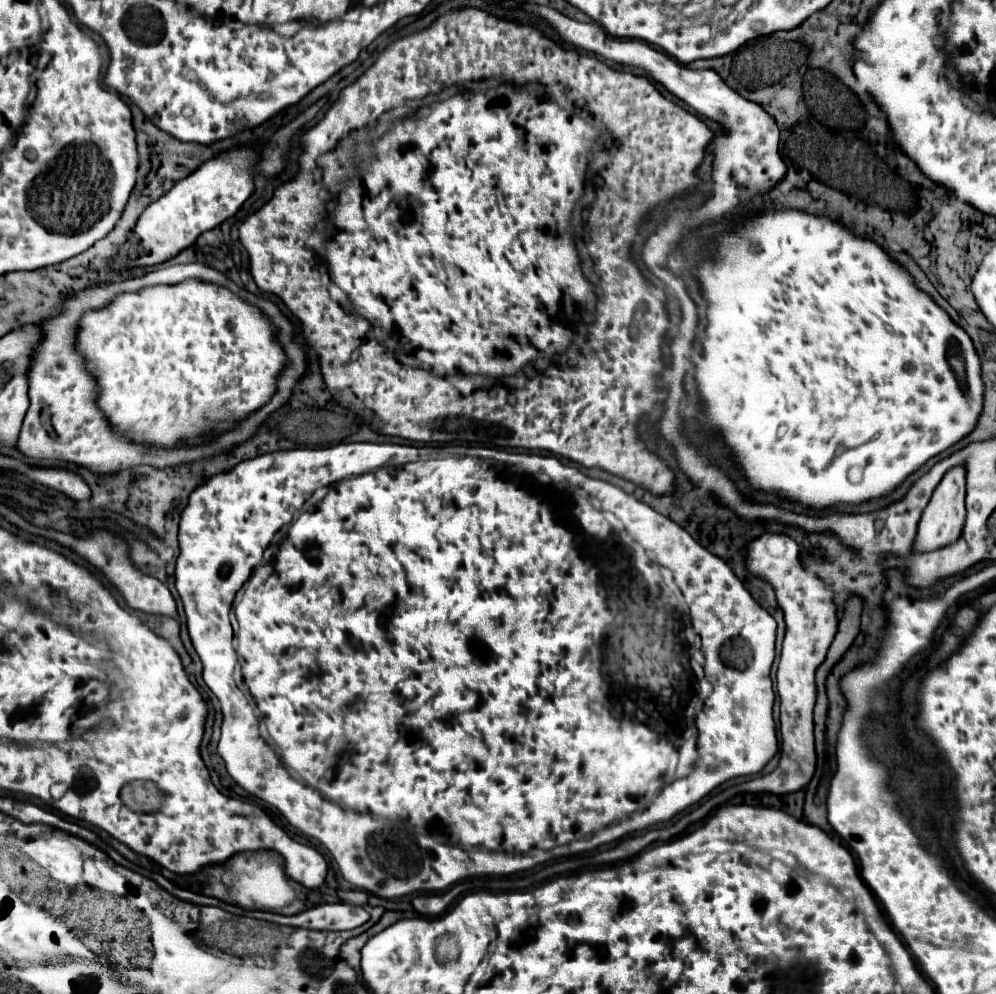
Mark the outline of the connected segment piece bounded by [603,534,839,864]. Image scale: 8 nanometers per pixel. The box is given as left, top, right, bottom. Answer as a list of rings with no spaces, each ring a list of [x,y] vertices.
[[[763,534],[757,540],[753,540],[747,550],[747,568],[763,576],[763,580],[767,580],[775,588],[777,602],[787,622],[787,634],[783,640],[783,652],[781,652],[776,673],[776,691],[781,696],[781,738],[783,738],[779,766],[771,774],[753,778],[712,795],[696,810],[683,815],[679,822],[651,830],[643,836],[623,840],[615,848],[603,852],[605,864],[629,860],[653,842],[673,839],[690,824],[711,818],[723,804],[728,804],[728,801],[738,794],[769,793],[783,796],[791,792],[799,792],[801,788],[809,784],[809,780],[815,774],[815,766],[817,766],[815,738],[813,738],[813,706],[815,706],[815,696],[817,696],[815,670],[823,664],[829,644],[833,642],[837,634],[839,618],[837,618],[837,608],[833,604],[833,594],[827,590],[827,586],[823,586],[821,580],[817,580],[817,576],[811,576],[809,572],[803,572],[803,568],[799,568],[799,546],[789,536],[783,536],[783,534]]]

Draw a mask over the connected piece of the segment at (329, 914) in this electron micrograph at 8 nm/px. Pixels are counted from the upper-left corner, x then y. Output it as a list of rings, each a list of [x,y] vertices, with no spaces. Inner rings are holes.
[[[337,902],[337,904],[313,906],[295,916],[259,912],[259,918],[275,922],[275,924],[283,924],[283,926],[309,928],[309,930],[351,930],[365,924],[369,920],[369,912],[361,906]]]

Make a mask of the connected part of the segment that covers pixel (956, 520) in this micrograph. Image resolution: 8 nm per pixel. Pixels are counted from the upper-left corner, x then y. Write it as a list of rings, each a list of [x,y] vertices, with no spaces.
[[[953,468],[939,482],[929,504],[925,506],[925,510],[921,514],[913,550],[915,552],[931,552],[931,550],[949,546],[949,544],[959,540],[963,526],[965,526],[965,476],[963,476],[963,468]]]

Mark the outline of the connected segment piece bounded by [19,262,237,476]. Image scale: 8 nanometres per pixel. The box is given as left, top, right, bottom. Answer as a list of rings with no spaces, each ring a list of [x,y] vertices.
[[[195,262],[195,264],[177,264],[161,270],[151,270],[145,276],[127,278],[107,286],[101,286],[101,284],[89,286],[63,300],[59,316],[49,318],[41,324],[43,334],[29,362],[27,380],[29,380],[31,406],[27,410],[21,436],[19,436],[19,450],[23,452],[23,456],[37,458],[37,460],[61,460],[67,464],[83,466],[93,474],[101,474],[101,476],[117,474],[121,470],[145,464],[145,460],[149,458],[149,452],[143,452],[143,448],[139,448],[137,444],[127,444],[123,436],[115,436],[107,418],[97,410],[95,378],[87,372],[85,360],[79,356],[75,348],[77,320],[79,320],[79,314],[83,314],[85,310],[105,306],[121,292],[137,292],[153,284],[179,284],[187,278],[201,278],[221,286],[237,286],[223,272],[207,264]]]

